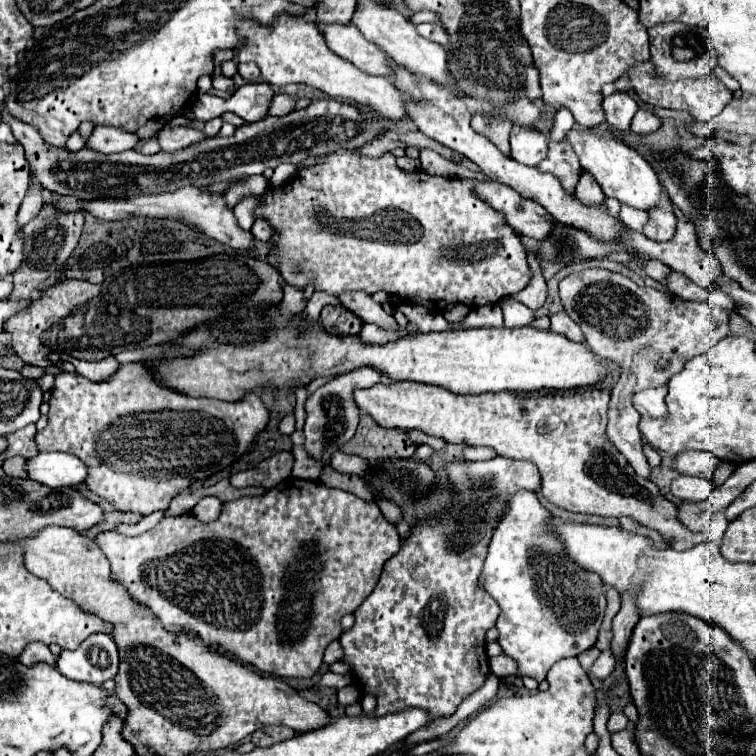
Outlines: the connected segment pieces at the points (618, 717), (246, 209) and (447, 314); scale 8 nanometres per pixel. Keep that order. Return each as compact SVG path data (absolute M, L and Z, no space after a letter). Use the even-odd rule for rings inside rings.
M620 710L620 712L614 712L612 716L610 716L610 720L608 720L608 732L612 734L612 732L618 732L618 730L624 730L628 726L628 718L626 718L626 714Z
M244 196L242 200L238 200L238 204L234 206L234 214L238 218L238 224L246 230L252 228L254 224L254 208L258 206L258 198L256 196Z
M450 304L450 308L444 310L444 318L448 322L462 322L468 316L470 308L466 308L464 304Z

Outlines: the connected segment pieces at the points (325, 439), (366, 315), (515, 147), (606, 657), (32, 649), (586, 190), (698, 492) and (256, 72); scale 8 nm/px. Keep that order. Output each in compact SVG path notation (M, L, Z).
M358 368L354 372L332 378L330 382L326 382L322 388L318 388L306 400L306 426L304 426L306 442L304 442L304 448L310 452L312 458L316 458L320 462L330 462L332 454L354 436L354 432L358 428L358 420L360 420L360 408L354 404L354 390L370 388L370 386L378 384L380 376L382 374L374 368Z
M366 292L338 294L338 300L342 302L344 308L352 310L364 322L374 322L374 324L378 324L382 328L398 328L394 316L384 312L384 308L378 302L374 302L372 296L366 294Z
M518 128L510 134L510 146L512 146L512 158L516 162L526 166L538 166L542 156L546 156L548 138L538 130Z
M606 650L606 652L602 652L600 658L594 662L594 666L592 666L592 674L604 680L604 678L608 678L608 676L614 672L614 664L616 664L614 654L612 654L610 650Z
M40 642L28 644L18 660L24 662L26 666L34 666L38 662L46 662L46 664L50 662L52 666L56 666L56 656L50 652L50 648L46 644L40 644Z
M582 172L578 186L576 186L576 196L588 206L604 204L604 192L600 184L594 180L594 176L590 176L590 172Z
M680 474L670 484L670 492L676 498L692 500L692 502L706 500L714 488L715 483L712 480L704 480L704 478L698 478L698 476L686 476L686 474Z
M250 62L240 64L240 66L238 66L238 72L240 72L240 76L242 76L244 80L248 80L248 82L258 82L258 80L260 80L260 68L258 68L256 64L250 64Z

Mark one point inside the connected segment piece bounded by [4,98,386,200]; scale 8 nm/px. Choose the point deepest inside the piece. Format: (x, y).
(325, 126)

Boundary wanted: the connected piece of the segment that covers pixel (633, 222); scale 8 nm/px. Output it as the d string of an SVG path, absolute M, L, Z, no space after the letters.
M622 204L622 210L620 210L620 220L624 222L626 228L634 230L634 232L642 232L644 224L648 222L648 214L638 210L638 208L630 208L628 204Z

